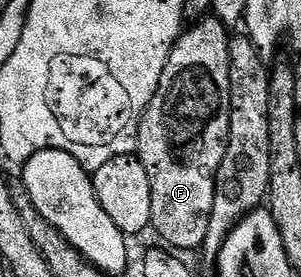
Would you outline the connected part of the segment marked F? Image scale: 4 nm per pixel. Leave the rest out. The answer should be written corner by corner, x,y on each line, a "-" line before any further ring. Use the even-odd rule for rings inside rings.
208,17
199,23
190,24
180,34
179,40
173,45
169,57
165,61
165,69
161,73
161,81
157,85
157,93
153,101
145,109
143,120
139,123
138,156
145,165
145,173
149,173
149,189
153,189
153,213
151,214
150,230
156,231
164,239
168,248
200,250
205,241
205,233
209,233
209,213
213,213
213,197
217,173
221,169
221,161
225,161
225,149
229,145
229,117
231,116
231,90
229,89
229,45
231,35
229,28
220,19

